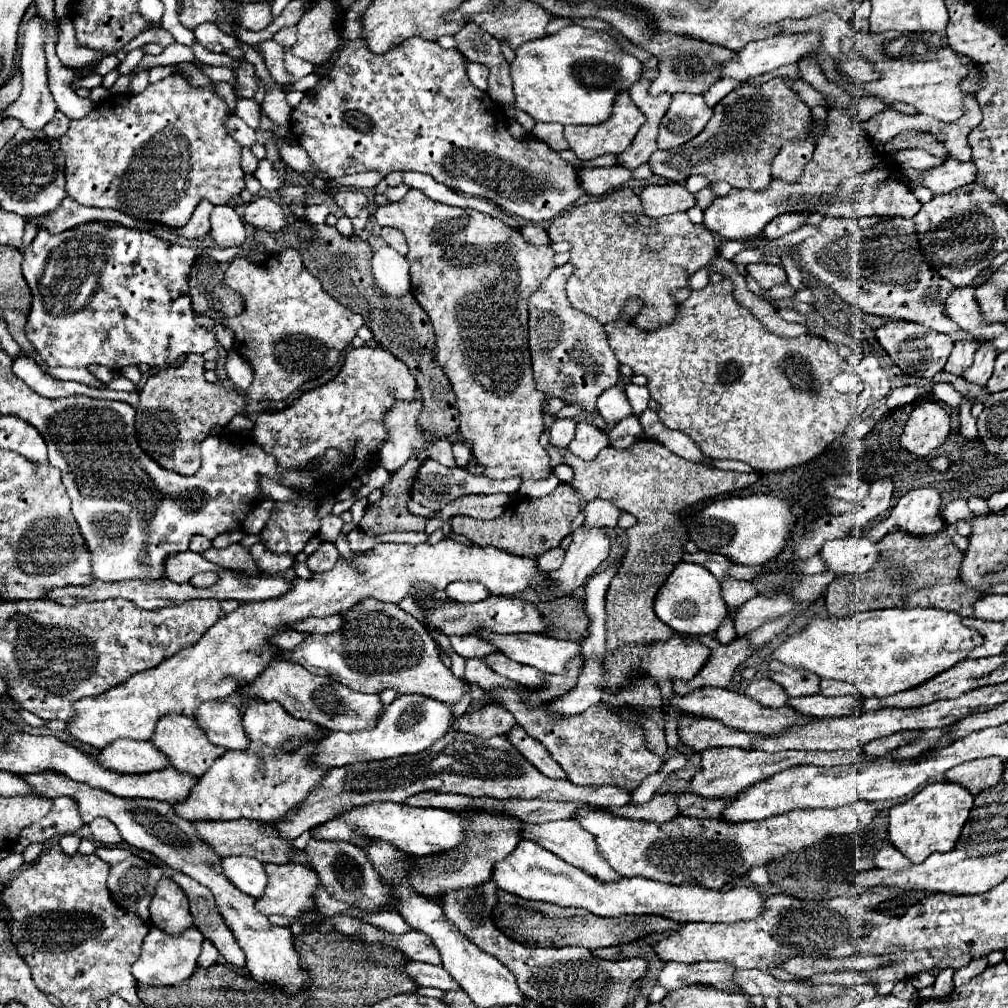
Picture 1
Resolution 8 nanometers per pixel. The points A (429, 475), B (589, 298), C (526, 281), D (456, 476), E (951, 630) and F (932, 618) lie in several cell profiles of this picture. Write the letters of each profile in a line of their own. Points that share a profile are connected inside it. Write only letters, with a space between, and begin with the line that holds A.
A D
B
C
E F

